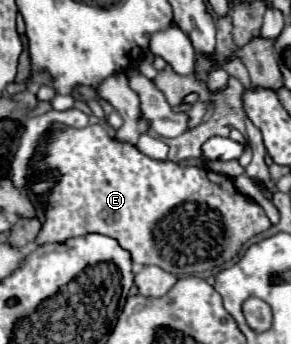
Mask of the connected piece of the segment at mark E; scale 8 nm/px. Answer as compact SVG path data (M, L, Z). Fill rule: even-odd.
M90 124L80 130L66 128L62 132L52 132L48 148L36 166L34 180L44 182L34 182L30 192L44 208L46 218L36 238L38 244L64 242L88 232L100 232L116 238L120 246L132 254L134 264L154 264L178 276L214 270L230 262L250 238L272 226L264 208L238 192L232 178L202 166L180 166L170 160L152 160L138 152L136 146L110 138L100 124Z

